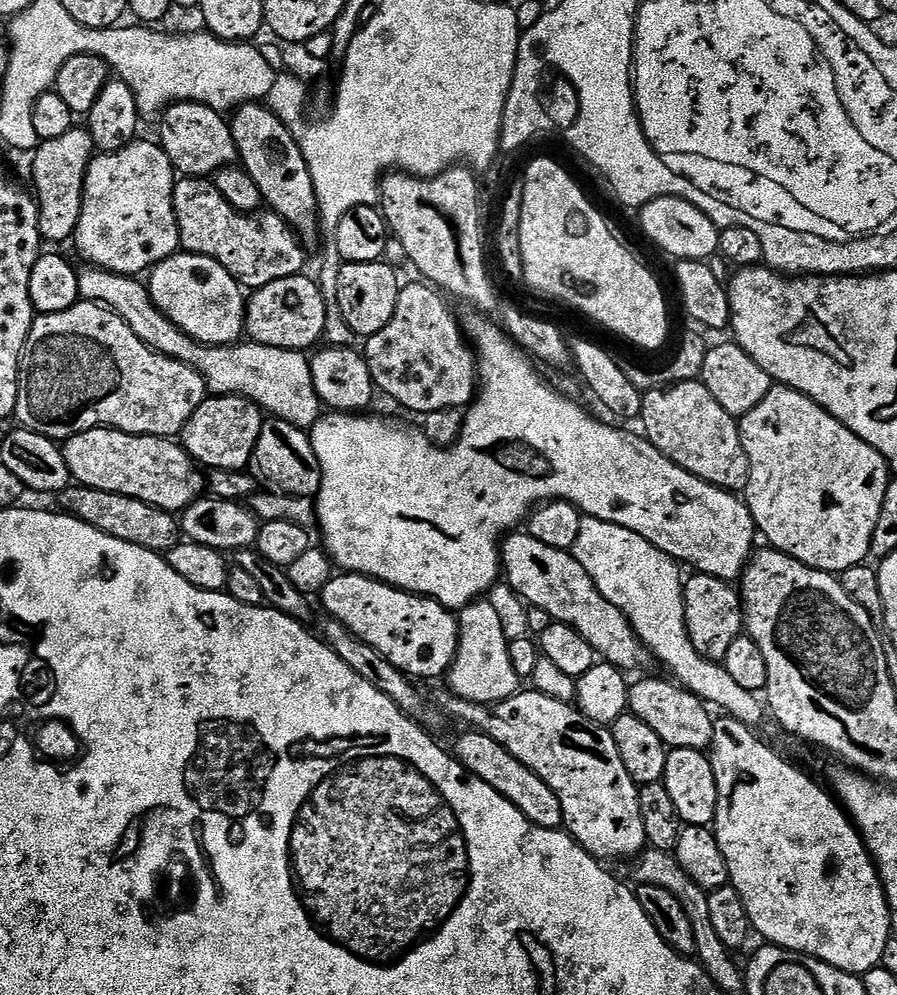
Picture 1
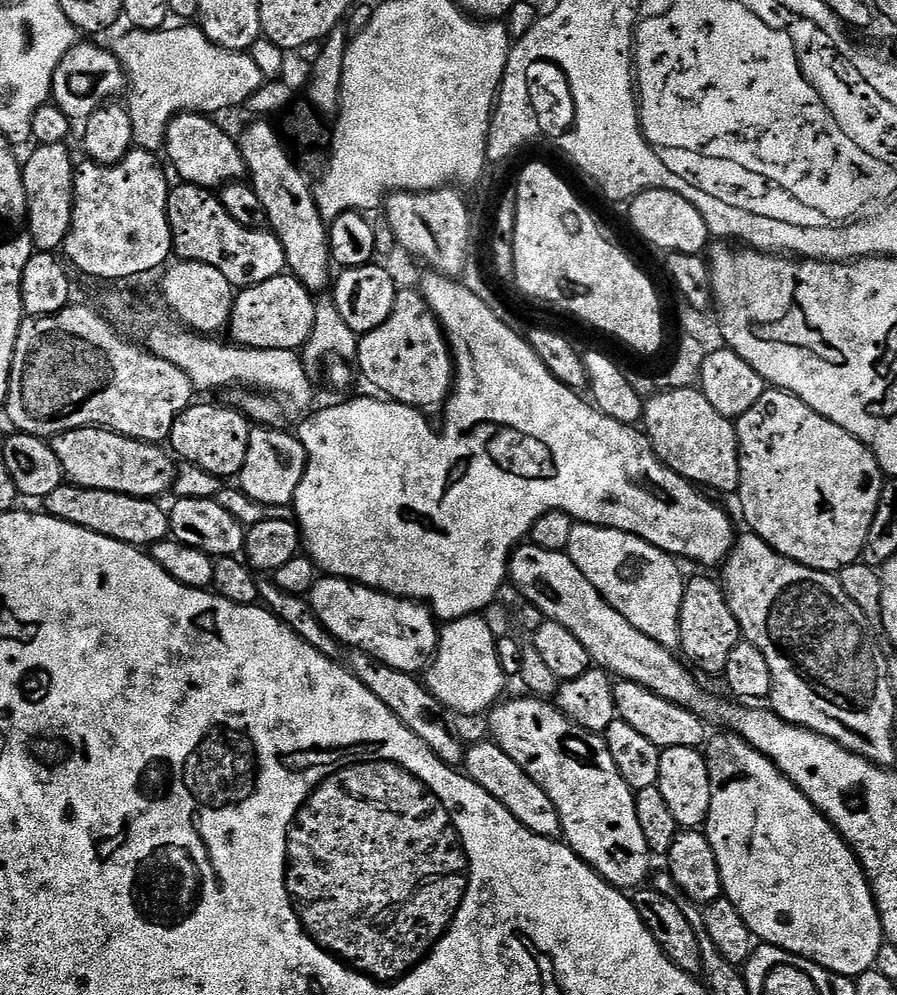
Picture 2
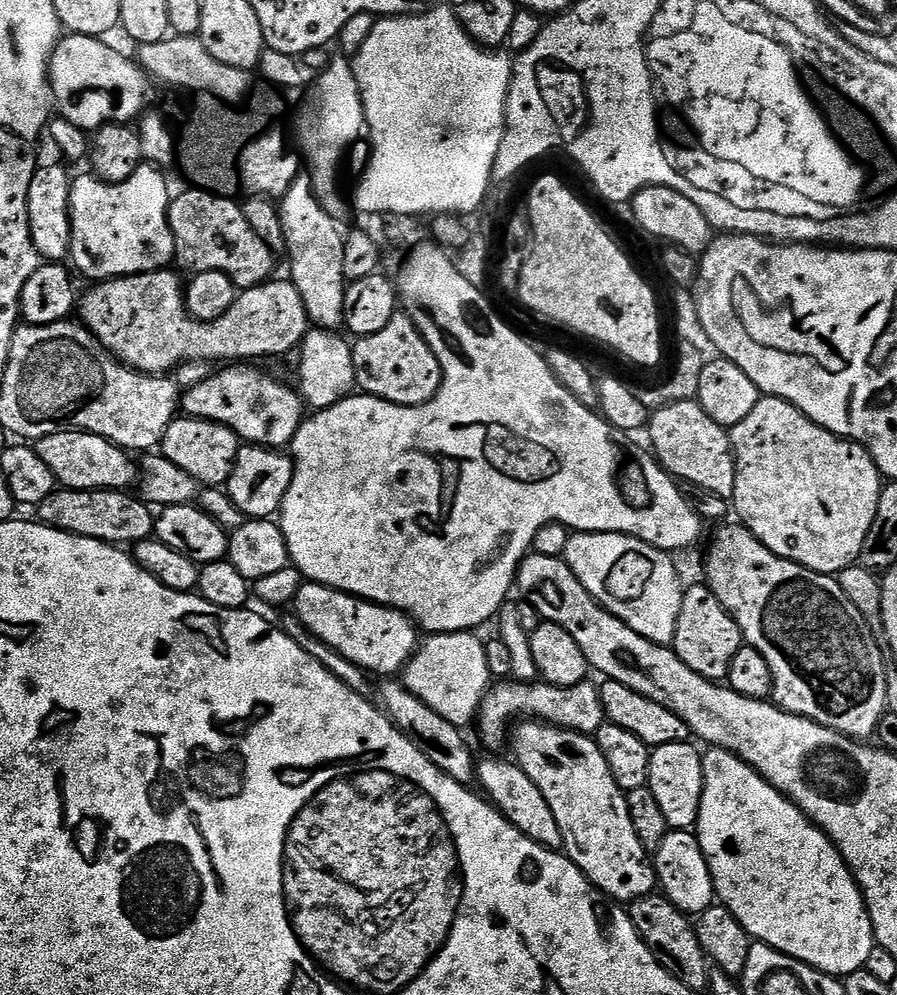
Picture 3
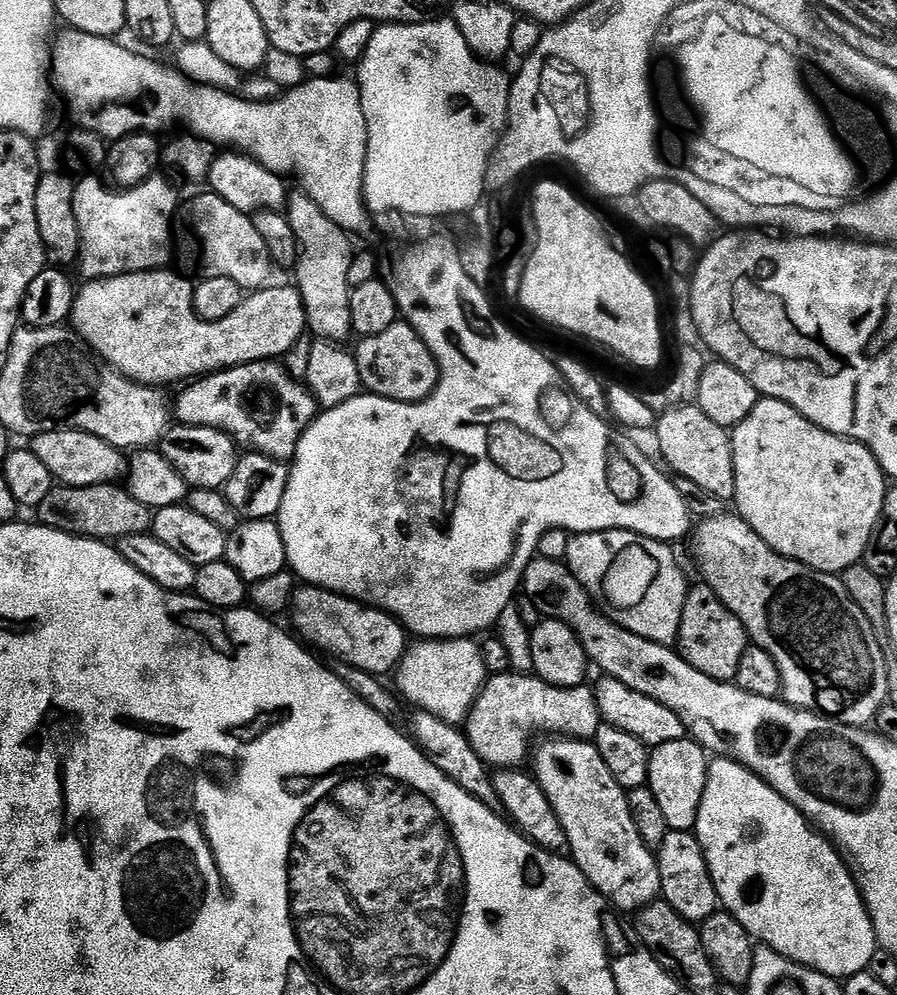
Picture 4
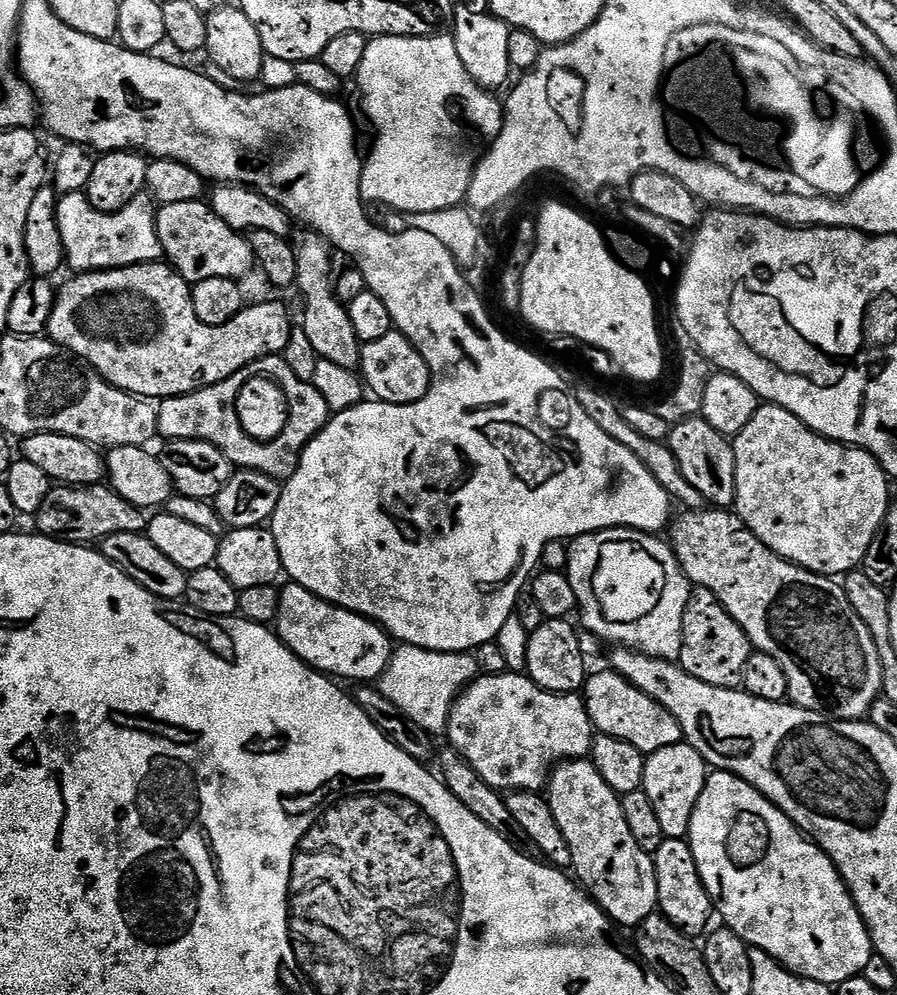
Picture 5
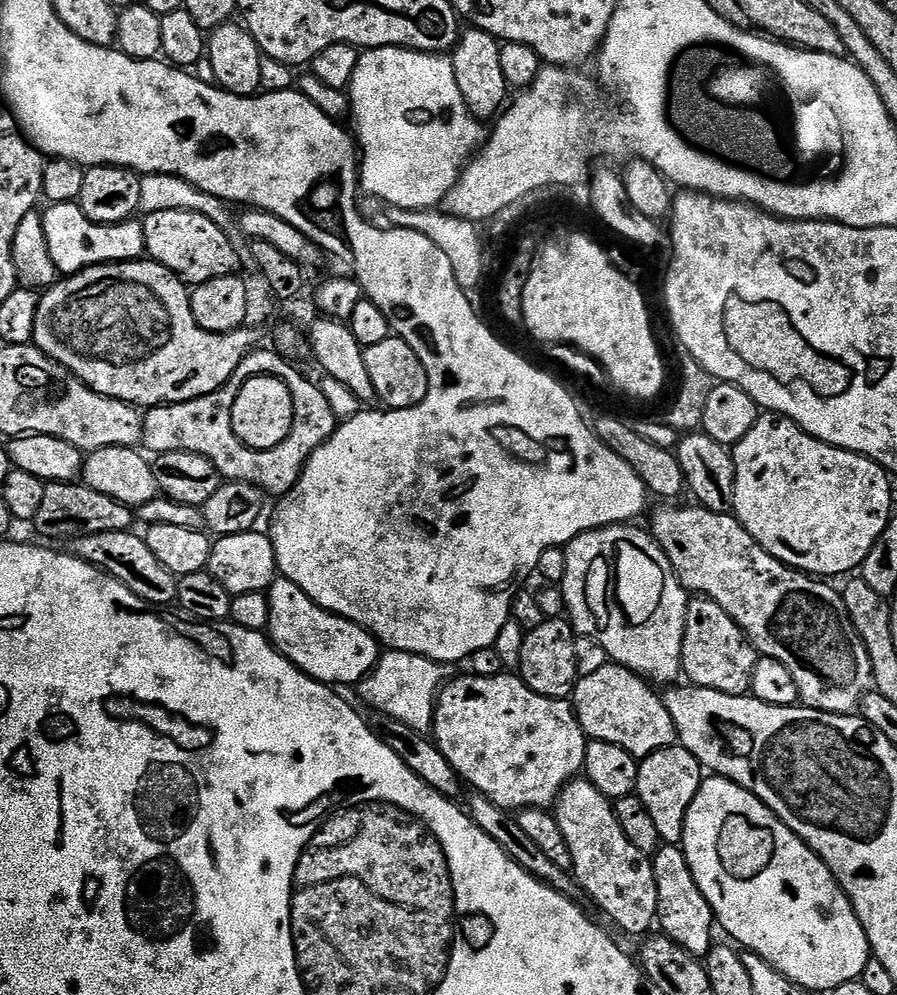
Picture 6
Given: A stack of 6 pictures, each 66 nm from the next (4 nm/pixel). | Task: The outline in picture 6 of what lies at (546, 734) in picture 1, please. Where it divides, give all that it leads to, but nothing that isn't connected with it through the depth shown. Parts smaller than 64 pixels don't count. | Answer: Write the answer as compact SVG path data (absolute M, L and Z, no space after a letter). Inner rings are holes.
M575 778L568 781L557 796L554 815L558 826L562 826L566 846L570 846L571 871L576 883L622 931L637 938L643 937L651 929L648 927L657 923L658 890L655 888L654 870L651 859L641 854L638 846L634 846L634 842L630 842L626 834L622 834L613 801L608 800L606 794L602 794L602 790L598 790L598 786L594 786L589 780Z

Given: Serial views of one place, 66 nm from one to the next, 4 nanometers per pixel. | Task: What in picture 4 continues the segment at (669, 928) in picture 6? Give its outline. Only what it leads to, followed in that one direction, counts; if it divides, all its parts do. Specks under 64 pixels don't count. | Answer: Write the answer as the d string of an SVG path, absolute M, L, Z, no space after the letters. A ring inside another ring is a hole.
M670 830L662 846L656 849L656 865L659 870L661 897L668 905L673 906L680 916L692 923L701 924L717 911L720 904L717 892L714 890L713 880L709 877L709 870L695 833Z

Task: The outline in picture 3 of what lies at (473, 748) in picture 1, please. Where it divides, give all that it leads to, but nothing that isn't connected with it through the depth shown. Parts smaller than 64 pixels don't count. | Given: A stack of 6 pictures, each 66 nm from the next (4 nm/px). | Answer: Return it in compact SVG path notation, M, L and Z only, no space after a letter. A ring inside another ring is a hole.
M483 760L478 764L478 782L484 786L487 799L500 813L513 824L526 838L538 842L547 848L563 849L562 830L558 830L558 822L554 818L554 810L550 810L546 798L542 798L542 790L530 782L528 775L521 770L520 765L508 760Z

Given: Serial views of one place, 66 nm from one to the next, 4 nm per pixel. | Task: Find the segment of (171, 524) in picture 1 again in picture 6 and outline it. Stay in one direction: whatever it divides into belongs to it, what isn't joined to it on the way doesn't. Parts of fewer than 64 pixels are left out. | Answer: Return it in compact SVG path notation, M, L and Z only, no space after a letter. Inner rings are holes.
M83 482L45 483L42 502L34 521L34 527L52 540L71 541L78 536L106 534L107 532L126 532L133 527L134 512L131 507L100 494L87 487Z

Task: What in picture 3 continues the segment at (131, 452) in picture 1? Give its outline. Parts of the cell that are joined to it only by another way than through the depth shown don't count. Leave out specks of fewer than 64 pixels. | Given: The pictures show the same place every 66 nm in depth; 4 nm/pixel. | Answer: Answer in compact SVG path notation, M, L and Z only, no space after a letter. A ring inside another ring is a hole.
M59 432L44 436L34 444L38 458L50 466L57 485L78 490L95 488L131 489L138 480L138 464L125 449L93 432Z

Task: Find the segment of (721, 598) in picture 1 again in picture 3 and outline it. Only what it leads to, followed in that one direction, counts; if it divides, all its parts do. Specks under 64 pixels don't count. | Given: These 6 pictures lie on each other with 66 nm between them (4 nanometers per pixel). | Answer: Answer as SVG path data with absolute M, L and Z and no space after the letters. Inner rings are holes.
M700 582L692 585L689 583L684 589L682 610L678 614L678 626L670 647L678 658L682 658L682 662L686 662L686 666L690 666L690 670L694 670L694 674L713 682L724 682L732 673L732 664L736 660L738 650L745 647L745 643L736 619L728 613L726 606L722 606L722 602L718 602L707 583Z

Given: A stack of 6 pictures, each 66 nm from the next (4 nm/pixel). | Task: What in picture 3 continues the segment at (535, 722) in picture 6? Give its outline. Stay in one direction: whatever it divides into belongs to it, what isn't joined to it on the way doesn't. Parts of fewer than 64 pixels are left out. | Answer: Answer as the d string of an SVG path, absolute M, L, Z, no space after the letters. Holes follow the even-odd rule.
M496 682L489 687L484 695L484 701L480 703L478 713L478 725L480 724L480 740L488 748L500 748L504 744L504 739L509 739L510 728L508 732L508 723L516 715L524 716L520 718L535 718L541 722L556 725L557 728L569 728L572 732L582 732L585 734L595 734L604 723L606 717L602 698L600 697L599 687L592 682L585 682L578 686L554 686L543 682L519 683L519 682Z

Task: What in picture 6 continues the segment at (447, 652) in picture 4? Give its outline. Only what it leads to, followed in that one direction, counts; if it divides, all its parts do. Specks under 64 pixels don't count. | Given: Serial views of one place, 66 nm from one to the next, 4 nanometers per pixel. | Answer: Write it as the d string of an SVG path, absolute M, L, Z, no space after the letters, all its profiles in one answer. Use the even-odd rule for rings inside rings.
M388 650L360 681L358 691L369 704L369 709L386 714L398 722L406 722L406 726L428 734L432 731L432 719L436 713L436 697L446 680L444 672L441 665L425 656Z

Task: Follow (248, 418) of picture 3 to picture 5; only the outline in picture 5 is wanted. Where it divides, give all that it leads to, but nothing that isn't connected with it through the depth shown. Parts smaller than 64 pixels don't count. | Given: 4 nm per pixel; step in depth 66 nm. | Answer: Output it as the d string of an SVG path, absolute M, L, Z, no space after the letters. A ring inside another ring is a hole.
M280 354L263 356L261 360L238 370L238 374L230 374L230 378L222 382L200 388L190 394L171 396L159 401L156 414L157 433L161 437L164 435L165 441L188 439L212 443L237 469L249 468L281 482L289 480L298 466L304 448L327 426L330 411L326 399L314 384L305 377L304 381L283 360L284 358ZM258 378L270 379L279 384L289 406L289 420L286 422L285 430L272 441L258 441L252 438L239 424L236 413L236 399L242 386L251 379Z

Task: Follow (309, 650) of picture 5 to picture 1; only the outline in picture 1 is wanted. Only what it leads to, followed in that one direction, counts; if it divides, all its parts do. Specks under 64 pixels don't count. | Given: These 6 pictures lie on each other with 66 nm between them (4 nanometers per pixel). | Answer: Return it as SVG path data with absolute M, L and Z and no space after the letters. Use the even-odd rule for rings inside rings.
M344 572L333 575L330 582L318 593L318 600L324 603L327 615L333 620L342 622L350 634L354 634L362 642L374 646L384 660L389 660L399 672L409 678L421 676L424 680L432 680L435 676L443 677L456 657L456 641L460 639L460 626L457 617L449 609L444 608L436 600L428 596L418 596L414 592L404 592L390 584L383 584L373 576L359 576L356 572Z

